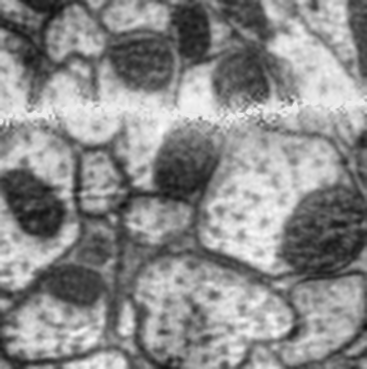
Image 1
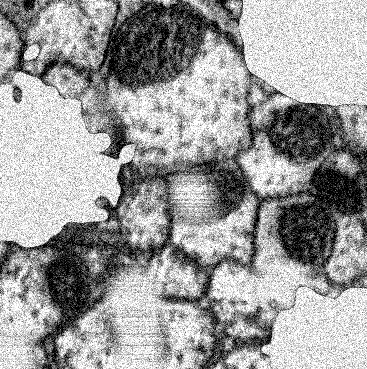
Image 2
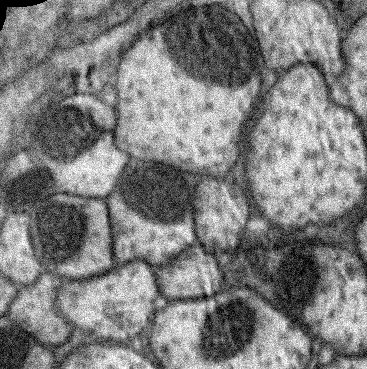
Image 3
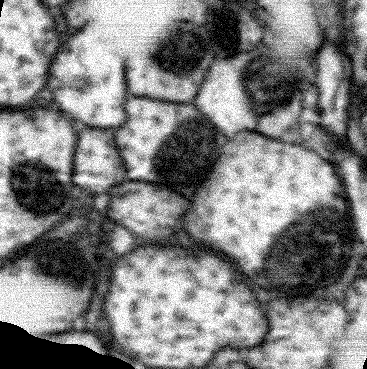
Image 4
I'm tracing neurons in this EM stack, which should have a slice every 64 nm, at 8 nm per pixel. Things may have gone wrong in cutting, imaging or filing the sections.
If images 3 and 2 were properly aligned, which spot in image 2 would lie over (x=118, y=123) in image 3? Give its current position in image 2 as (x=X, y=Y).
(x=248, y=123)

